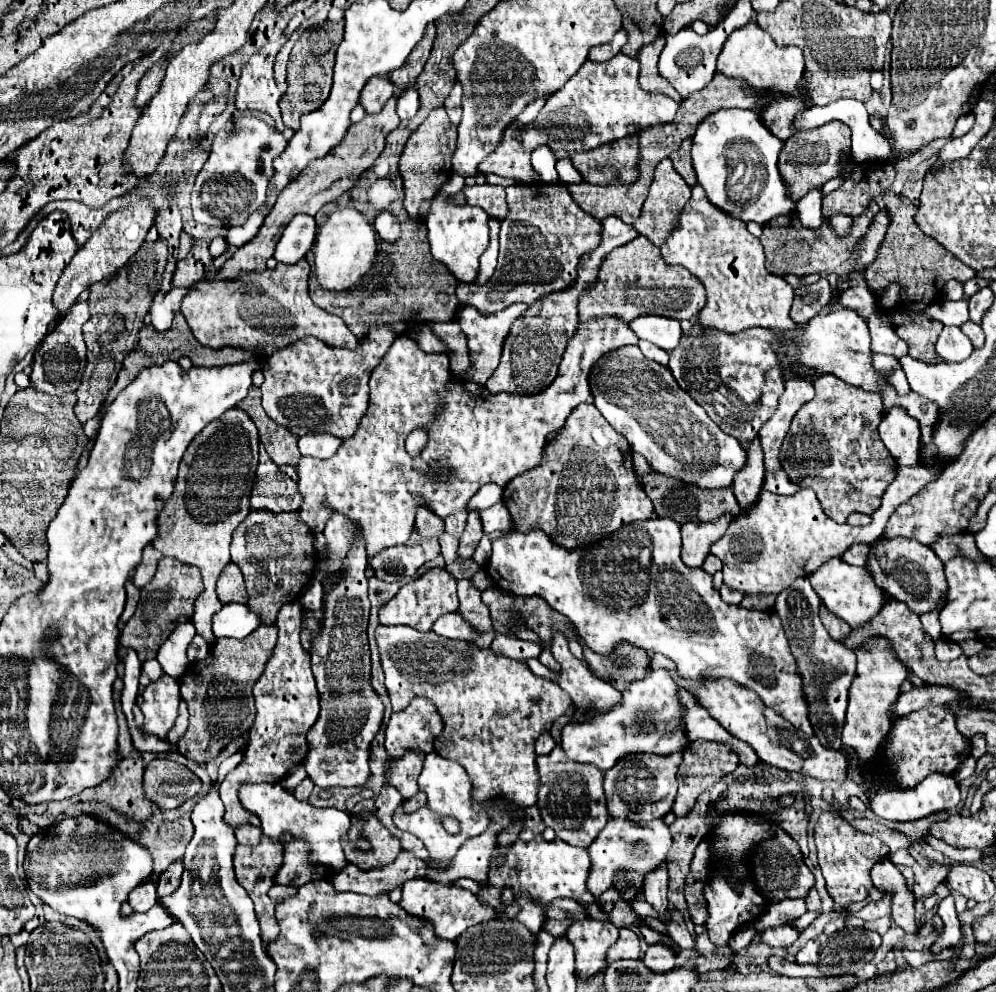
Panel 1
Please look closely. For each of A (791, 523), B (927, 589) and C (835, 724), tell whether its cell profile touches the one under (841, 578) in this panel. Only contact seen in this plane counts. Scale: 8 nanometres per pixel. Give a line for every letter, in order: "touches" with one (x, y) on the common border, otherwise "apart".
A: touches (823, 564)
B: touches (874, 581)
C: touches (814, 590)

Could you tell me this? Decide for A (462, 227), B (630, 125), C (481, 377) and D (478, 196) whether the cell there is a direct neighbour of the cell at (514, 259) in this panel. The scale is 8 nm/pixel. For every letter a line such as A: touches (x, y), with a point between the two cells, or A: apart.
A: touches (467, 283)
B: touches (528, 183)
C: touches (495, 311)
D: touches (507, 205)

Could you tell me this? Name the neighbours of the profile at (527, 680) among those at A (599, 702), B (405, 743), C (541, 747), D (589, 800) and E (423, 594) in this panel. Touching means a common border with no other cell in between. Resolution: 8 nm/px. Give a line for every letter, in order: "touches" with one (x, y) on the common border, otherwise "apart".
A: touches (564, 691)
B: touches (436, 713)
C: touches (536, 740)
D: touches (538, 781)
E: touches (406, 625)

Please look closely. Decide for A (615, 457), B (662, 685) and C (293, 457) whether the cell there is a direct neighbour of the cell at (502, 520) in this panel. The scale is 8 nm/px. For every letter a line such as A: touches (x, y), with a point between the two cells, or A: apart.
A: touches (508, 513)
B: apart
C: apart

